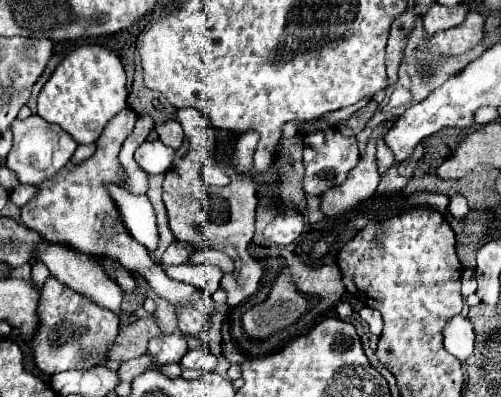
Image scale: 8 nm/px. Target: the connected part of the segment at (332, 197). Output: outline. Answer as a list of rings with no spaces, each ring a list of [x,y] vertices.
[[[388,119],[380,121],[378,127],[372,131],[366,143],[366,153],[364,157],[360,157],[358,165],[350,171],[348,179],[342,185],[332,187],[320,195],[320,211],[324,215],[336,217],[340,213],[346,213],[376,193],[376,187],[380,183],[378,163],[376,163],[376,141],[384,133],[386,125]]]

